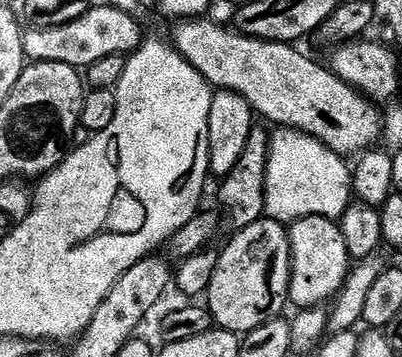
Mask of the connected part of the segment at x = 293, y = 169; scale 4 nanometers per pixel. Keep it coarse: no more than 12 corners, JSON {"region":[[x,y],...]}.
{"region":[[298,129],[270,134],[266,216],[338,222],[350,164]]}

